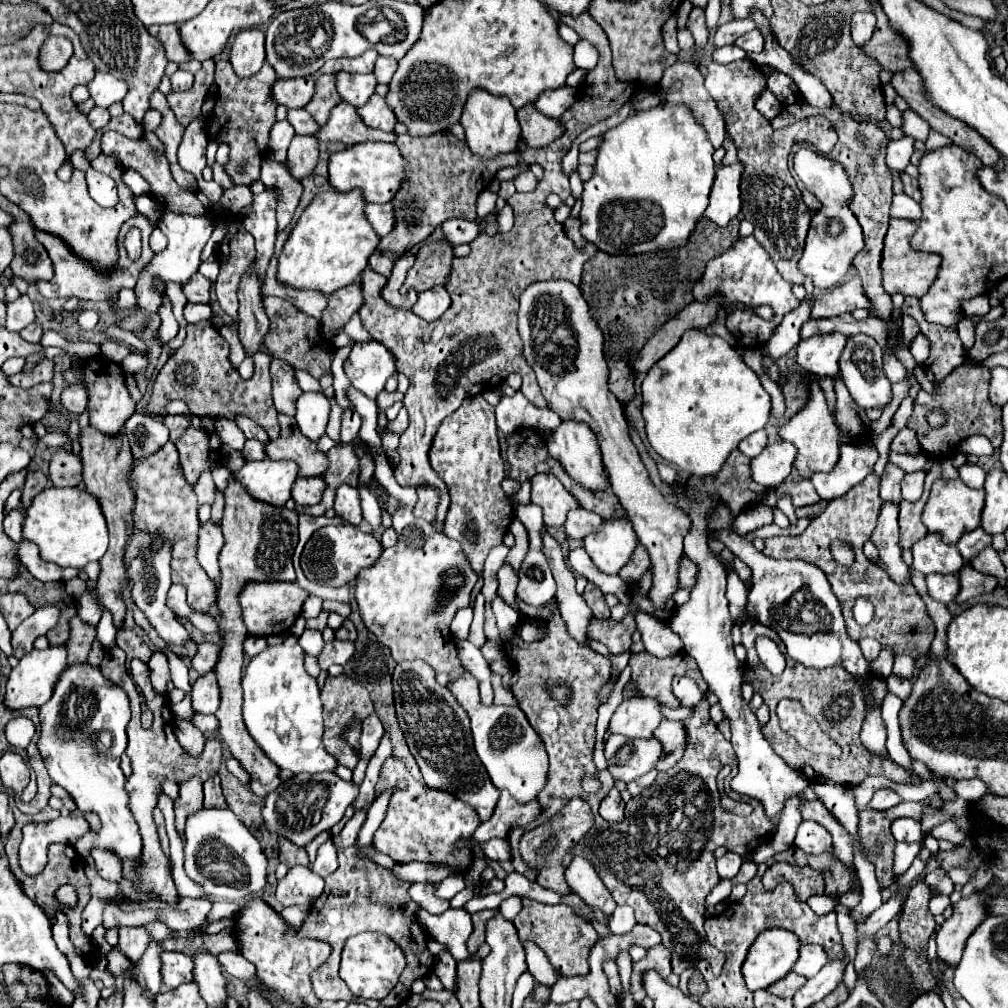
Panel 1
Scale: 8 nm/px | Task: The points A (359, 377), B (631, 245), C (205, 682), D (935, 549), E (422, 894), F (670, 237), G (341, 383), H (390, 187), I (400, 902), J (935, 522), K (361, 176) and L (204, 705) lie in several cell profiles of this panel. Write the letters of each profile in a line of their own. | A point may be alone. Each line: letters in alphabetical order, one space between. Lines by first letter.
A
B F
C L
D
E
G
H K
I
J

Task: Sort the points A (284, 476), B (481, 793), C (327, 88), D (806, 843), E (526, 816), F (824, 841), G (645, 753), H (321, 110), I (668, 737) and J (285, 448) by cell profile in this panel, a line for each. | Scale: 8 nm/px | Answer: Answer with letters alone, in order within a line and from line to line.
A
B
C H
D F
E
G
I
J

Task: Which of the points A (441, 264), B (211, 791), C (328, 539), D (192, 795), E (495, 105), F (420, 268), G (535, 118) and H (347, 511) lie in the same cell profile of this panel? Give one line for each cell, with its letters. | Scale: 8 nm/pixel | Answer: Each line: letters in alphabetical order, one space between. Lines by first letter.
A F
B
C
D
E
G
H

